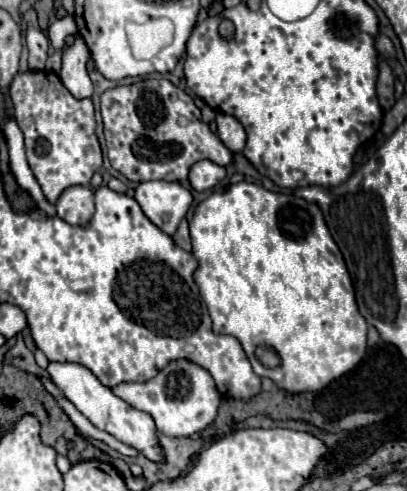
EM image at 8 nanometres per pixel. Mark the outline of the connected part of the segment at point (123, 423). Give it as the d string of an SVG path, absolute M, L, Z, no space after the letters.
M50 362L46 372L50 374L52 382L64 392L64 396L100 430L116 436L120 442L140 450L146 458L160 462L162 456L158 454L158 440L156 440L156 426L154 420L146 414L136 410L134 406L126 404L118 396L112 394L108 386L104 386L86 366L80 366L76 362Z

